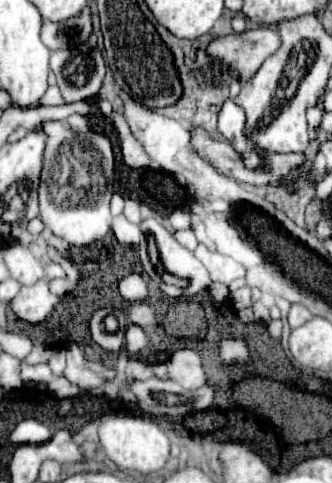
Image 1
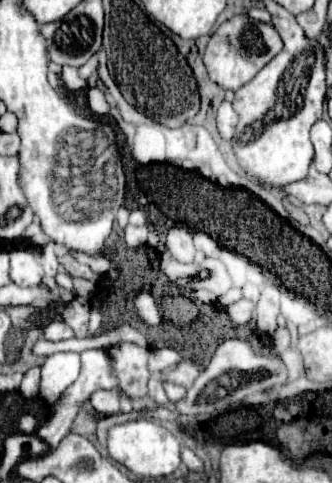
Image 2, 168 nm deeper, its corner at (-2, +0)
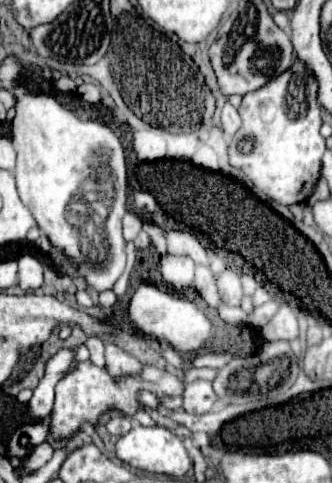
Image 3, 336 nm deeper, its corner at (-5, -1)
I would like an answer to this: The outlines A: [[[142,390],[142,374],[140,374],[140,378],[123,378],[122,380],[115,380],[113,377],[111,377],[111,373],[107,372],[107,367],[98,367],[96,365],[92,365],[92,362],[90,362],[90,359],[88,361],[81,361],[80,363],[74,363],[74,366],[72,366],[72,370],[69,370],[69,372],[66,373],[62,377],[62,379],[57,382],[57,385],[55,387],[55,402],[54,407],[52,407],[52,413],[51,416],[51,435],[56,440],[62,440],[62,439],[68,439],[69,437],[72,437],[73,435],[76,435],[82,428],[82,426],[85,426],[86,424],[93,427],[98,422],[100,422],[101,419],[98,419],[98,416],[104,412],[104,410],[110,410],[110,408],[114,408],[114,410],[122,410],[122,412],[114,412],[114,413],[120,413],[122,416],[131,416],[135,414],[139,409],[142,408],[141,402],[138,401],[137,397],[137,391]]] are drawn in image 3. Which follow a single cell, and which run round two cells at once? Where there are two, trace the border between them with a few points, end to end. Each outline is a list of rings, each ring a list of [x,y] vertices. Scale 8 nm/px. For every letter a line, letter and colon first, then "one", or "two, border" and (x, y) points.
A: one

